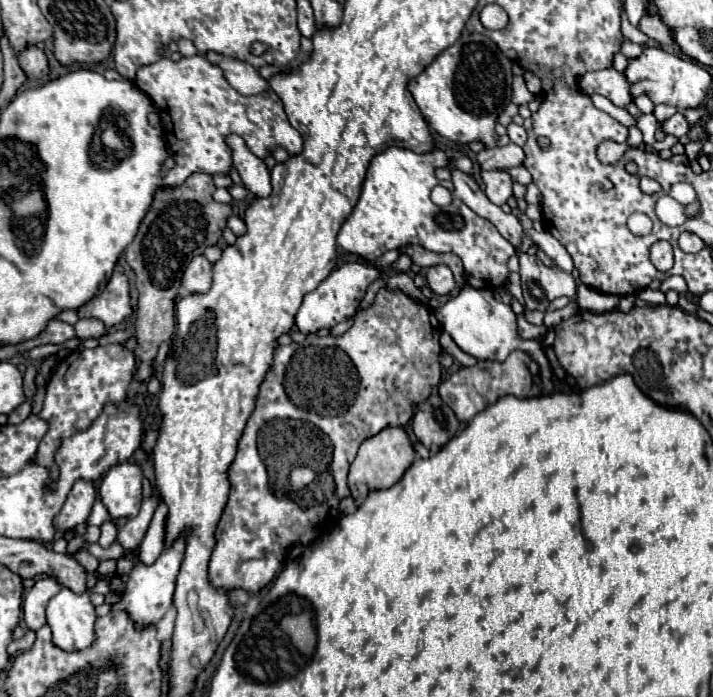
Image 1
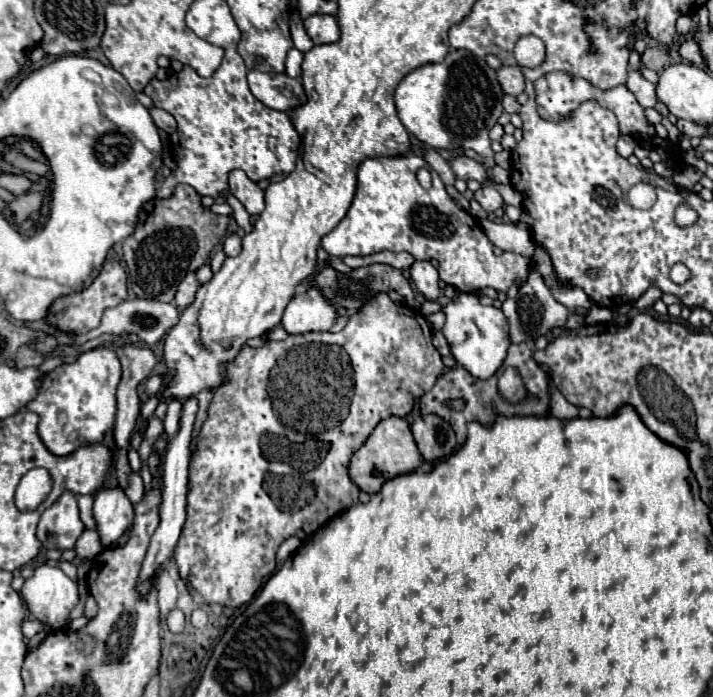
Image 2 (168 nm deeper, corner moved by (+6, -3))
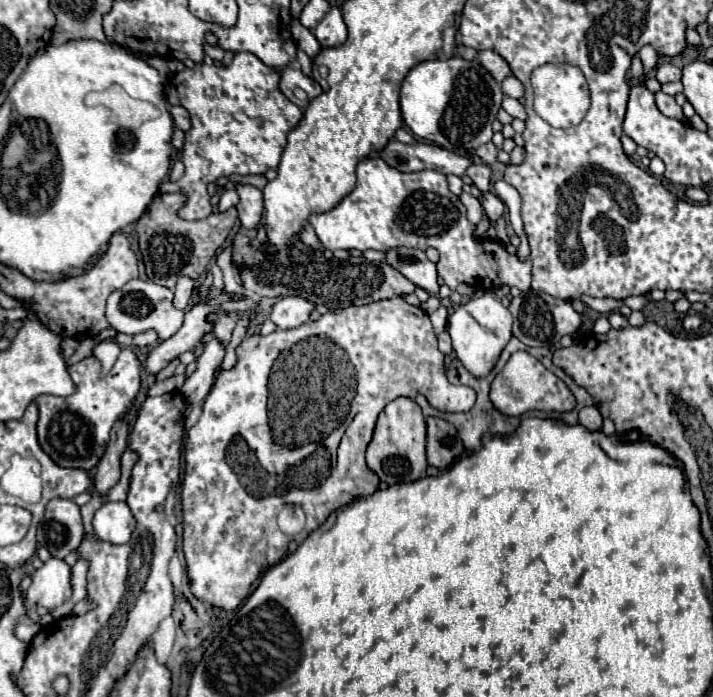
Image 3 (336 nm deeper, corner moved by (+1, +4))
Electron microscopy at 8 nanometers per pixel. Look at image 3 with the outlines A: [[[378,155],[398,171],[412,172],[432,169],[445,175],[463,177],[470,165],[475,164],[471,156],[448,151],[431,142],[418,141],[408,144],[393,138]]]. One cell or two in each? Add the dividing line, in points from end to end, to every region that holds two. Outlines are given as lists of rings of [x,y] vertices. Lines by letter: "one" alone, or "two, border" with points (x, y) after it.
A: one

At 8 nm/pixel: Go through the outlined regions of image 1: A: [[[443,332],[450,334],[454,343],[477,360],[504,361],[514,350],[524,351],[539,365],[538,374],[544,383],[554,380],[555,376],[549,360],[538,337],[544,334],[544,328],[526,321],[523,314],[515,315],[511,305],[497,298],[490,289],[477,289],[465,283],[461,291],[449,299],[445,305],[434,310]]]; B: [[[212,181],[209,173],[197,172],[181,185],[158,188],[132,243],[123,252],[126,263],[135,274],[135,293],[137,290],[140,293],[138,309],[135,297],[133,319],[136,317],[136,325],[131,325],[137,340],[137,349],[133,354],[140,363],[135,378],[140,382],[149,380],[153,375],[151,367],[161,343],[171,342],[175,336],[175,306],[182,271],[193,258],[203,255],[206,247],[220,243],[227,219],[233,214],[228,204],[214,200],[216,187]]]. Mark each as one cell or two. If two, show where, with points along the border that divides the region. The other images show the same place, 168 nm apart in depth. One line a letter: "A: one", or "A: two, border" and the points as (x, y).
A: two, border (517, 316), (516, 329), (518, 334), (522, 338), (535, 340)
B: one

